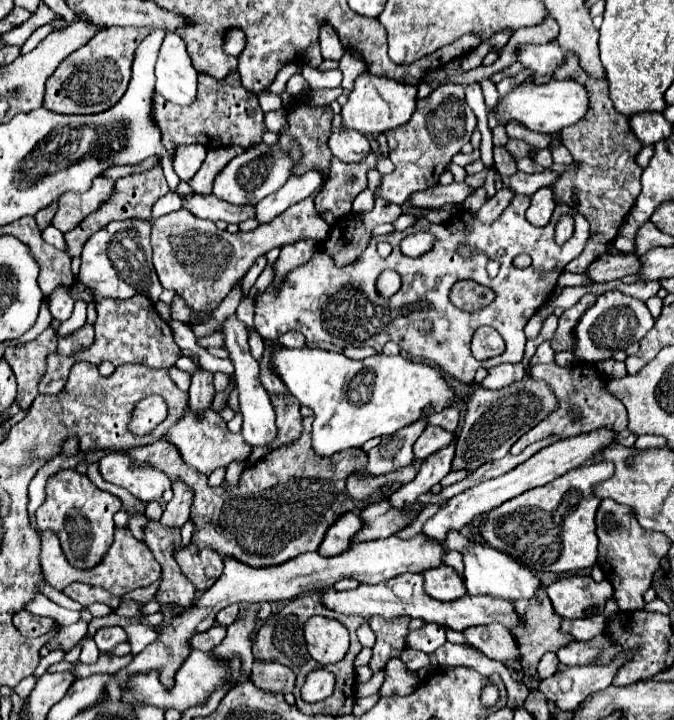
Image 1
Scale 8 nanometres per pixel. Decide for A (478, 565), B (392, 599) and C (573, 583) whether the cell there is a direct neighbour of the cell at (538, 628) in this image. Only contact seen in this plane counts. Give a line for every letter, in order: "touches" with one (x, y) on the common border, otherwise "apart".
A: touches (527, 598)
B: touches (516, 615)
C: touches (552, 604)

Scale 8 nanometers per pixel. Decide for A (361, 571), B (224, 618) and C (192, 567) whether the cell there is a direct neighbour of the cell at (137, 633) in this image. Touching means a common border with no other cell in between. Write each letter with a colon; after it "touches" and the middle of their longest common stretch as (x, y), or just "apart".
A: touches (148, 644)
B: apart
C: apart

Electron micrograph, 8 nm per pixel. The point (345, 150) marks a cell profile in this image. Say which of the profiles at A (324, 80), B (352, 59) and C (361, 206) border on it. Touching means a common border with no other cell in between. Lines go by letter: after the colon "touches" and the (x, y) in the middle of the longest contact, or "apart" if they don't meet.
A: apart
B: apart
C: apart

